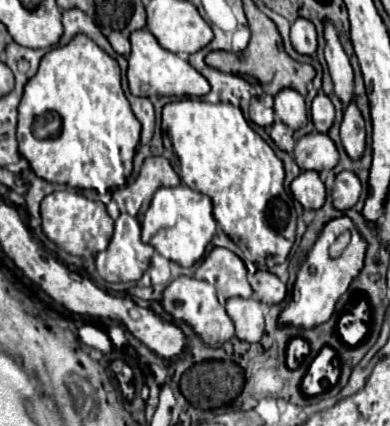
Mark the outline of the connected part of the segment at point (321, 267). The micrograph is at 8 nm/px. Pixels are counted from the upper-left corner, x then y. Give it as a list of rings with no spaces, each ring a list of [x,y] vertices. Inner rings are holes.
[[[337,217],[333,221],[329,221],[323,229],[323,233],[319,235],[319,239],[315,241],[313,249],[309,251],[305,263],[301,265],[299,273],[297,273],[297,281],[293,287],[293,297],[289,301],[289,305],[281,311],[279,315],[279,327],[285,325],[295,325],[295,327],[303,327],[303,329],[313,329],[321,323],[325,323],[333,311],[335,311],[335,303],[339,301],[339,297],[347,291],[347,287],[351,285],[351,281],[357,277],[357,273],[363,267],[363,259],[365,259],[365,241],[359,235],[359,231],[355,229],[353,221],[349,217]],[[341,233],[349,233],[351,241],[345,247],[345,251],[341,253],[341,257],[331,257],[329,255],[329,247],[335,243],[335,239]]]

